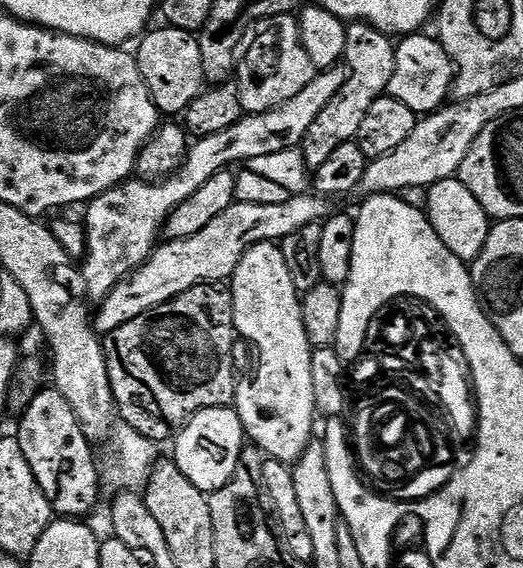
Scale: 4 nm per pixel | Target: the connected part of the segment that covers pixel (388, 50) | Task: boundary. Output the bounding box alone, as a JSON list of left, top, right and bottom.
[302,22,396,172]

